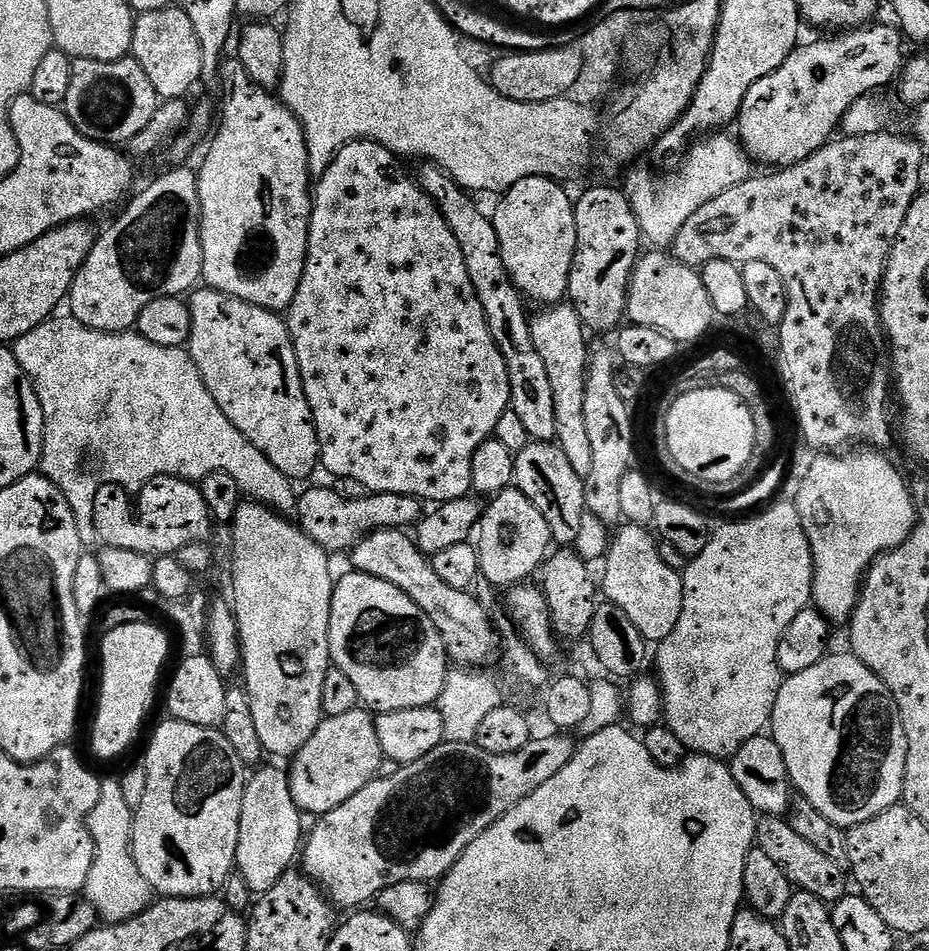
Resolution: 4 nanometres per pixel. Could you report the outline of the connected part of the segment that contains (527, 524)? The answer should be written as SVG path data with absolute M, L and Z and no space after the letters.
M510 487L498 496L491 497L492 504L483 509L478 525L478 537L475 541L476 553L480 559L480 574L496 588L511 589L519 586L532 575L541 571L542 565L550 555L554 541L546 518L517 488Z

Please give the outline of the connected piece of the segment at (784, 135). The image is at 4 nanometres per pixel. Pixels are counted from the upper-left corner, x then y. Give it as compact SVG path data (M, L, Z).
M878 23L833 35L836 36L833 40L801 43L790 54L790 58L786 58L786 62L782 62L782 66L774 70L774 74L766 74L766 78L758 78L758 82L750 86L740 107L738 136L744 151L757 165L769 164L767 167L772 170L793 168L798 162L810 158L810 154L817 152L837 135L844 115L850 110L850 106L854 106L854 102L871 97L876 94L872 92L886 87L887 84L897 83L906 63L906 37L895 23Z

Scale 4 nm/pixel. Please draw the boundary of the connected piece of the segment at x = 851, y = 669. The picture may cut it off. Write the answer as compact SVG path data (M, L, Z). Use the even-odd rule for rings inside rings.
M829 654L814 666L810 666L810 670L802 670L798 674L788 676L778 690L778 702L774 702L770 735L772 739L778 742L778 750L782 750L782 758L786 758L788 779L791 780L793 789L799 795L805 796L816 809L822 810L822 814L826 818L830 818L830 822L834 822L838 827L845 830L850 829L855 824L866 822L870 818L882 814L886 809L897 807L901 803L904 795L906 758L908 757L906 734L902 730L902 718L898 714L898 706L894 702L890 690L886 690L886 686L878 678L878 674L871 672L856 656L851 654L845 654L845 656Z

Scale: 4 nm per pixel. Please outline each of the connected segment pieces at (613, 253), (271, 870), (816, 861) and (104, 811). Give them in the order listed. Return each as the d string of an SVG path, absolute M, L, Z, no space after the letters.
M606 186L590 188L580 198L577 197L575 206L578 238L571 264L568 298L578 310L585 329L593 333L615 331L625 319L628 287L642 250L640 223L621 189L618 191Z
M260 766L255 769L256 773L248 776L248 784L244 788L242 798L242 818L240 819L240 829L238 830L238 850L236 851L235 871L242 878L246 878L246 886L254 894L269 892L297 863L302 852L302 833L299 828L300 808L294 802L294 794L288 781L288 772L280 768L264 768Z
M761 815L757 819L755 847L763 850L778 865L778 870L786 874L793 889L814 894L829 906L835 904L849 891L850 880L845 869L841 865L830 862L830 858L826 858L826 854L820 853L815 846L810 846L806 838L802 838L789 826L784 816Z
M105 779L100 785L100 801L87 818L87 826L96 843L94 866L90 878L82 889L83 895L92 903L97 917L110 924L120 924L131 916L144 912L153 903L152 887L142 878L142 870L134 862L132 853L132 818L134 809L126 806L119 779Z

